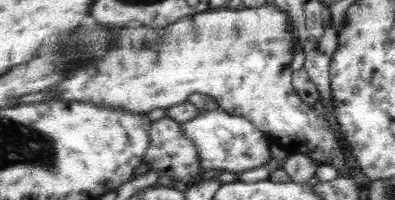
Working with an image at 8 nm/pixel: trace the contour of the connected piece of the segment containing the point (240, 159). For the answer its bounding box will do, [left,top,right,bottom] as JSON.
[182,109,272,173]

